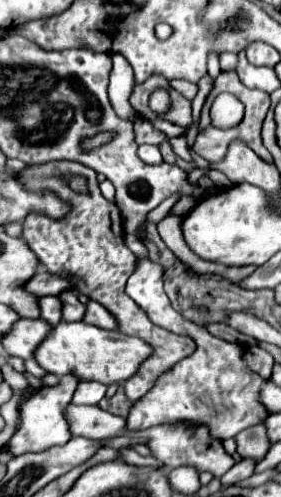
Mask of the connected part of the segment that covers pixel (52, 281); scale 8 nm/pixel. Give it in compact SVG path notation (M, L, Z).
M37 271L29 281L27 281L27 291L31 291L33 295L57 295L63 289L69 289L71 283L61 279L59 275L47 273L47 271Z

